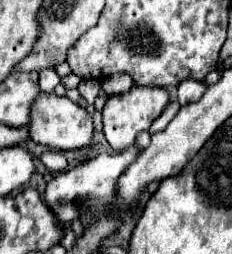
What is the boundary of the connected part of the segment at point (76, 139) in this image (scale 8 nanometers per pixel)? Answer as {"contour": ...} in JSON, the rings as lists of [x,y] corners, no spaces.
{"contour":[[[38,93],[38,97],[32,103],[32,111],[30,111],[30,125],[28,125],[28,133],[30,139],[34,143],[46,145],[50,149],[80,149],[90,145],[92,141],[92,117],[88,115],[88,111],[84,107],[80,107],[78,103],[70,101],[68,97],[58,97],[54,93]]]}

